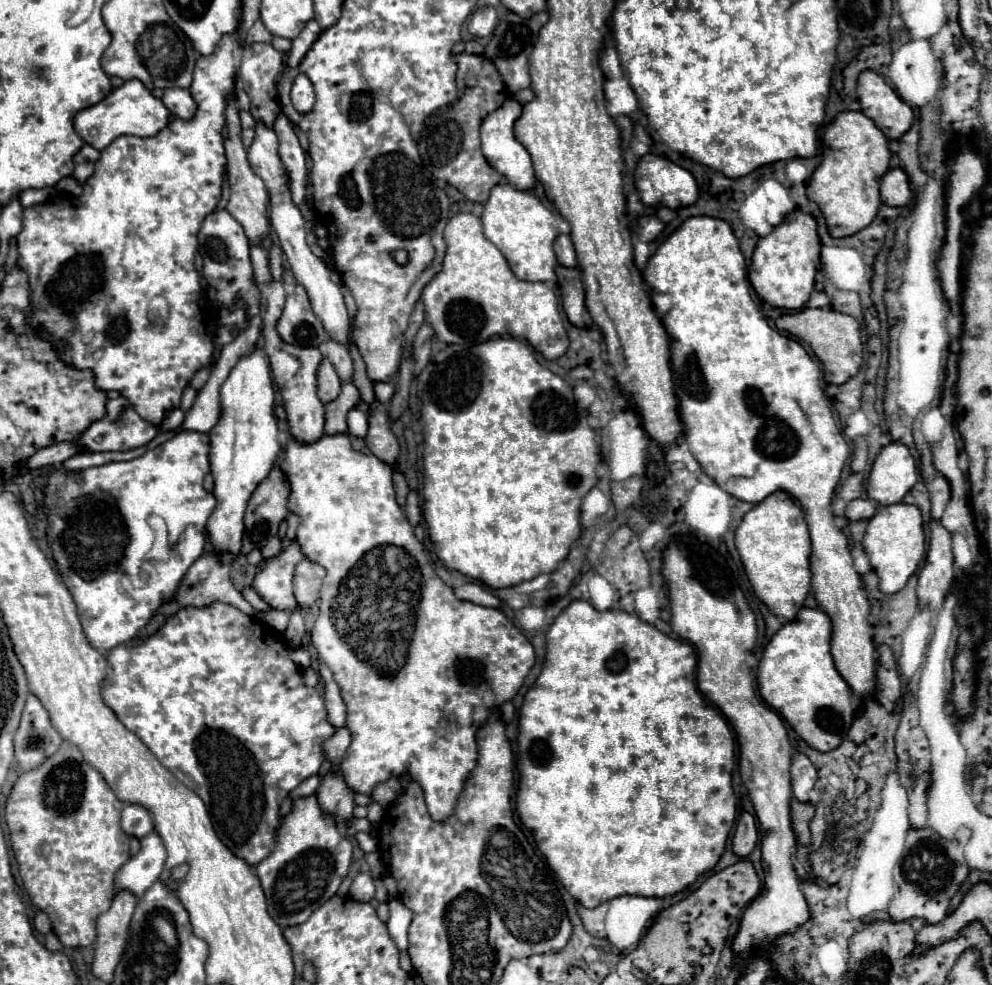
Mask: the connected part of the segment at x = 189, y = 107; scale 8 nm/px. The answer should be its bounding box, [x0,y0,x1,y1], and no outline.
[163,88,195,120]

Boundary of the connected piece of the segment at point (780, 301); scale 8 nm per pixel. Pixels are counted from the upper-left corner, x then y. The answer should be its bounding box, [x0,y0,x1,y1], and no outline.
[747,210,821,310]

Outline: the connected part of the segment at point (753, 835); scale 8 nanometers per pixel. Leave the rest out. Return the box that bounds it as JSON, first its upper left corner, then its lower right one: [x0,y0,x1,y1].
[733,812,757,858]

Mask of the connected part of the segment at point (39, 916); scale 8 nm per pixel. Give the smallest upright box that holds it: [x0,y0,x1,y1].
[33,910,51,934]

